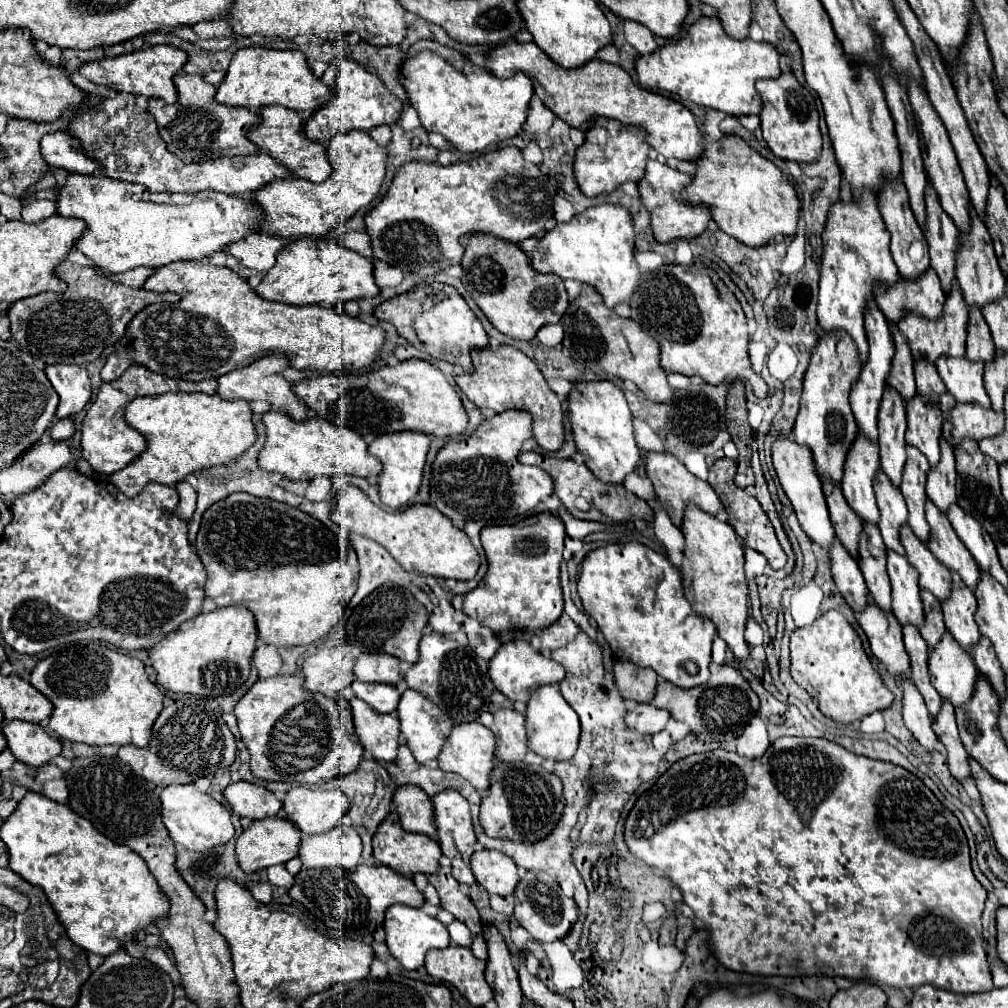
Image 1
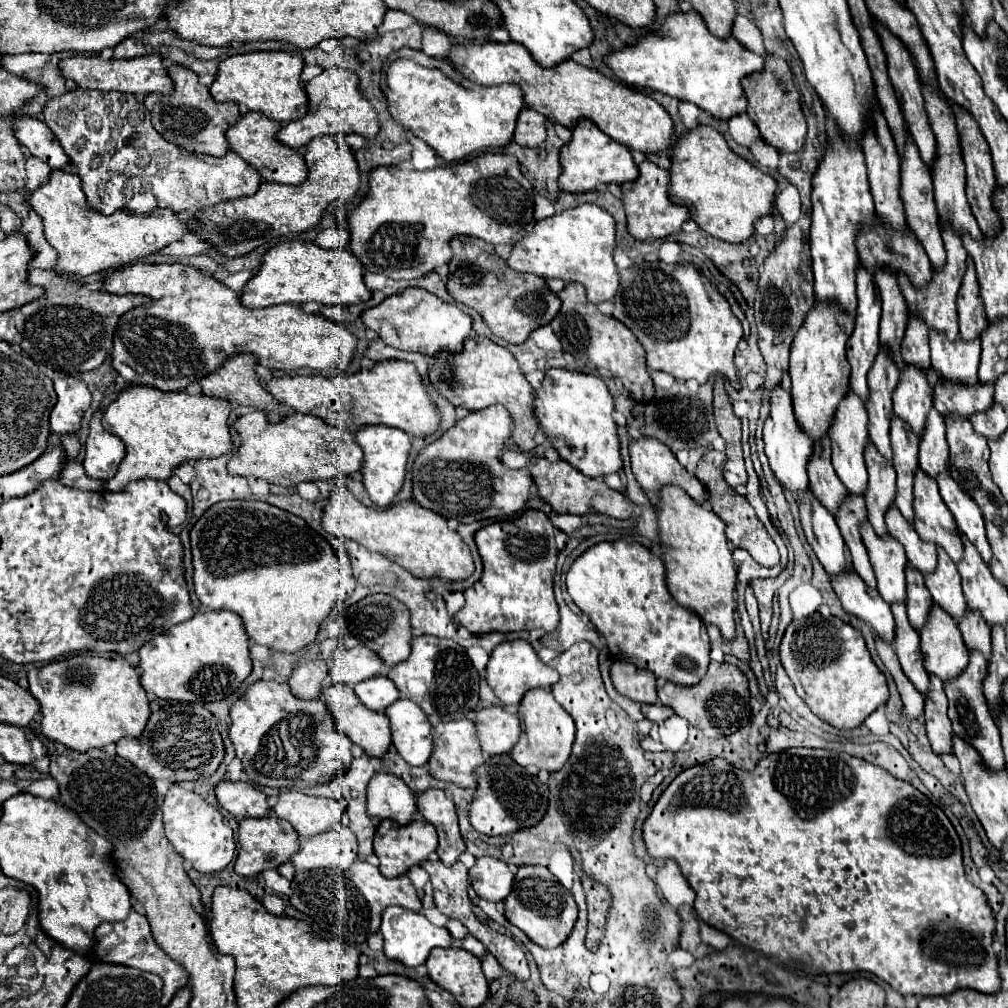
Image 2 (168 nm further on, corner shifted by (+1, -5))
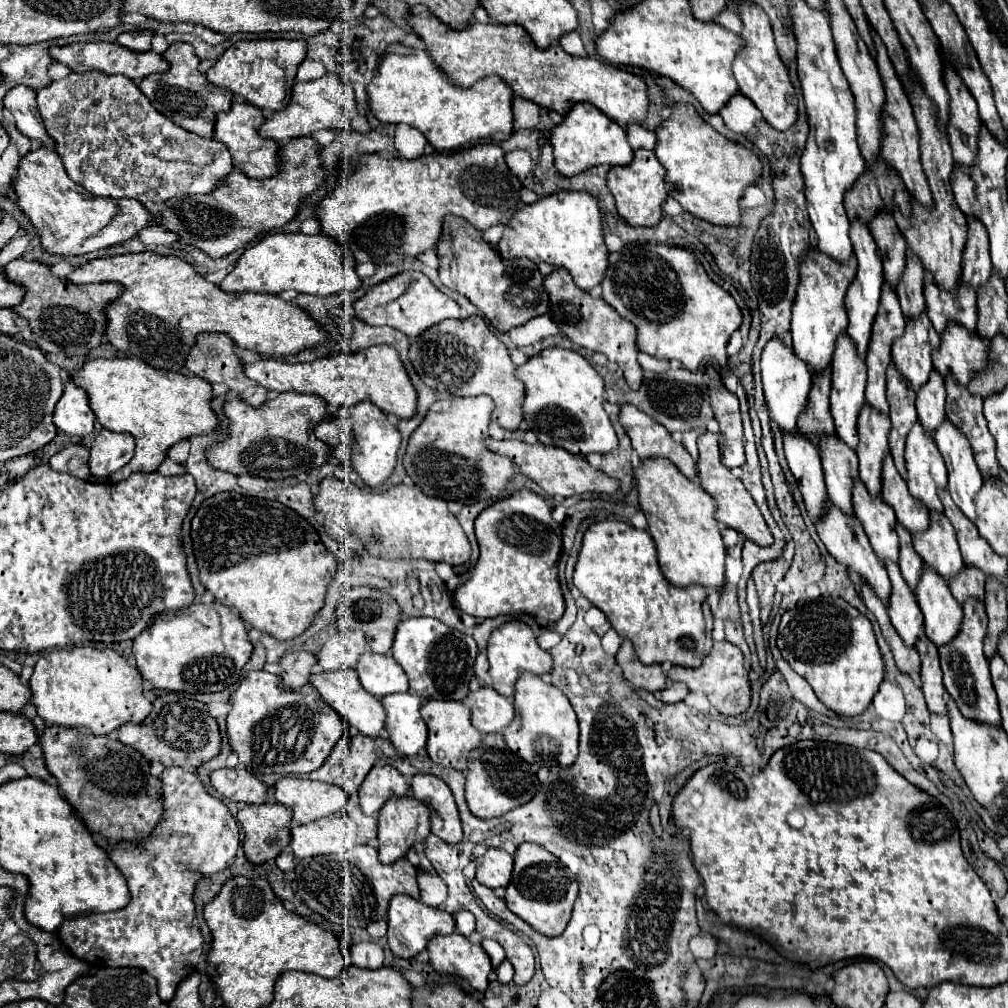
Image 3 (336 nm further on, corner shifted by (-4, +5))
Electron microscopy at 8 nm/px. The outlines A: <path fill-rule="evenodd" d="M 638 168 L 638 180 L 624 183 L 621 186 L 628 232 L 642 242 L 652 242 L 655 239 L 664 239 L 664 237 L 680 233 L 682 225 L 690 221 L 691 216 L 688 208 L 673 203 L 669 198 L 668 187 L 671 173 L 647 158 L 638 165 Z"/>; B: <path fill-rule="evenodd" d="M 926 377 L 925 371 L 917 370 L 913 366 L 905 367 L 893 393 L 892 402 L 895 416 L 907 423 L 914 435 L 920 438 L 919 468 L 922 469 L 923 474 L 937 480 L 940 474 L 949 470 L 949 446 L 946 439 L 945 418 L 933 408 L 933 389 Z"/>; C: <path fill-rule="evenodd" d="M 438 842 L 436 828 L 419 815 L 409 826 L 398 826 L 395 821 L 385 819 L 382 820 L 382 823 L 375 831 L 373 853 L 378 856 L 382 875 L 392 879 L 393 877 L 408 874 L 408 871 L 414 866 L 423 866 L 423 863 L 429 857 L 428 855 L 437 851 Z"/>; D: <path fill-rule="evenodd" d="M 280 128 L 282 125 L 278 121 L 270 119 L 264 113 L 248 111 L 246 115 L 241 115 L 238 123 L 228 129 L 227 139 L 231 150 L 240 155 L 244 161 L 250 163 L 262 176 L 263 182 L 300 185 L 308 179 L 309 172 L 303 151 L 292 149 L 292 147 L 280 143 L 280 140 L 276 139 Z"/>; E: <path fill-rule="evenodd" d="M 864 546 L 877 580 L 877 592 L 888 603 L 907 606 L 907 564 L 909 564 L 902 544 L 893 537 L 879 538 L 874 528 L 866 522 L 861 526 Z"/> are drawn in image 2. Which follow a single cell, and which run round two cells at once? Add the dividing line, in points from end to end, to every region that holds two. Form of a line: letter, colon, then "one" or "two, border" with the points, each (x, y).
A: one
B: two, border (932, 407), (925, 420), (925, 429), (921, 438)
C: one
D: one
E: one

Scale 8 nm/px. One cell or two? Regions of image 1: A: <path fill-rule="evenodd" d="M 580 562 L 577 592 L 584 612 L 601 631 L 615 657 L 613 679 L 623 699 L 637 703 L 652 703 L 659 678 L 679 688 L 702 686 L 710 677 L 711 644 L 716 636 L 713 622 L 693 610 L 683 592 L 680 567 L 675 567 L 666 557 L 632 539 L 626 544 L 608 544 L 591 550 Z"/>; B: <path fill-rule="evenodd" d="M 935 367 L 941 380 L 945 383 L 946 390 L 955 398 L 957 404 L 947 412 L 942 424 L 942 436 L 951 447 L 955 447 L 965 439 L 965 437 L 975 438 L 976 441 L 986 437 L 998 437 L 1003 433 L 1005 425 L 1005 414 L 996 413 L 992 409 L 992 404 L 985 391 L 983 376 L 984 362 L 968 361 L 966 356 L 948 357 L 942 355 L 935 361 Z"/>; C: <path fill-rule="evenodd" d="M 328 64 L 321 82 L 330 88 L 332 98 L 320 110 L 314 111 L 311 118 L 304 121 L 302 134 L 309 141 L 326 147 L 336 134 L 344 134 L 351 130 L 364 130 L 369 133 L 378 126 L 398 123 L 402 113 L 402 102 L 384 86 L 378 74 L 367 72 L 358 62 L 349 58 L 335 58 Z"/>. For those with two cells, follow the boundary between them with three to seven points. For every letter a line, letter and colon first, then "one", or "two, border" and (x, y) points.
A: two, border (615, 660), (622, 659), (632, 661), (642, 667), (650, 667), (659, 677)
B: two, border (957, 403), (967, 401), (991, 407)
C: one

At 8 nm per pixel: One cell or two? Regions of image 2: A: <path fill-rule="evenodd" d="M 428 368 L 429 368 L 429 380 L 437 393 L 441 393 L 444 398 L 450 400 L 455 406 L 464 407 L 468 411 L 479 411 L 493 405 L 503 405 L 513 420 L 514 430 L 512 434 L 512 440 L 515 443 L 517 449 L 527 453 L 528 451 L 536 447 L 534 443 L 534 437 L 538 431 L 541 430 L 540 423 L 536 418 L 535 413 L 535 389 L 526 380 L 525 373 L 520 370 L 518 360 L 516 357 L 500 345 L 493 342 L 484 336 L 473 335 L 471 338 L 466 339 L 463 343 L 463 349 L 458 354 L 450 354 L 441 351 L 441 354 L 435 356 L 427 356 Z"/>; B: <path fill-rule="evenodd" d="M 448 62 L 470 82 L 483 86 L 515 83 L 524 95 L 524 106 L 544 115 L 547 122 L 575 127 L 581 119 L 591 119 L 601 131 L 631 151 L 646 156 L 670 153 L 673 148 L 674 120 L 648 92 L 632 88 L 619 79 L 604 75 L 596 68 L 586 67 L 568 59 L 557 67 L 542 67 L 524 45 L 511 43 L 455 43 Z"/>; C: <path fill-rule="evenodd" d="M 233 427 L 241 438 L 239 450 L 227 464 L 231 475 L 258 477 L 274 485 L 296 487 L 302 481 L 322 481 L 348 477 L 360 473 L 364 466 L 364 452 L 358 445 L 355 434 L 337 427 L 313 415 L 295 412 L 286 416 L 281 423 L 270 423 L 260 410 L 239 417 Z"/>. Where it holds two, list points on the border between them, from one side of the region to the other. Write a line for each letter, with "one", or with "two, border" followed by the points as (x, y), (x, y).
A: one
B: one
C: one

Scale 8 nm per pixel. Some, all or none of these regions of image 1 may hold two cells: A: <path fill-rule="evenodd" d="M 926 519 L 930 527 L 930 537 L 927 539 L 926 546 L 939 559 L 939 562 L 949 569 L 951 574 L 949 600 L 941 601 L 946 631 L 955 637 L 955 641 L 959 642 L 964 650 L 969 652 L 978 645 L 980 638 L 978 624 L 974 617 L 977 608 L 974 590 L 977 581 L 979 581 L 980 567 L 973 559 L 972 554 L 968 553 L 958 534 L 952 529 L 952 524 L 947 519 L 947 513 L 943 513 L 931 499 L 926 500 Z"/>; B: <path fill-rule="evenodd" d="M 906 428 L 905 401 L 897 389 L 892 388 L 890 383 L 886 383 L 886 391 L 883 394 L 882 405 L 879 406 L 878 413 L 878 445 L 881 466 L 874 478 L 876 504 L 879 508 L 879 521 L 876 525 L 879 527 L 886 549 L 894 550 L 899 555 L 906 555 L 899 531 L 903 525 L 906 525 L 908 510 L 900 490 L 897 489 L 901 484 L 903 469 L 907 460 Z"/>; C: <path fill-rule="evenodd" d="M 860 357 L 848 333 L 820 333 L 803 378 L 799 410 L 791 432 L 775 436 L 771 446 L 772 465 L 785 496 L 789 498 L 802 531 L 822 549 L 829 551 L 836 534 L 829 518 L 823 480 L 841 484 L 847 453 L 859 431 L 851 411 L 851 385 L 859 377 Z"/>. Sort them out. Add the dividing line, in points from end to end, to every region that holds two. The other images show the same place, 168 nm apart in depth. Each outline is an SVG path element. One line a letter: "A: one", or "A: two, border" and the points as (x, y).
A: two, border (950, 571), (954, 571), (973, 591)
B: two, border (880, 469), (889, 478), (896, 488)
C: two, border (791, 432), (798, 443), (804, 444), (810, 450), (815, 472), (823, 479)

